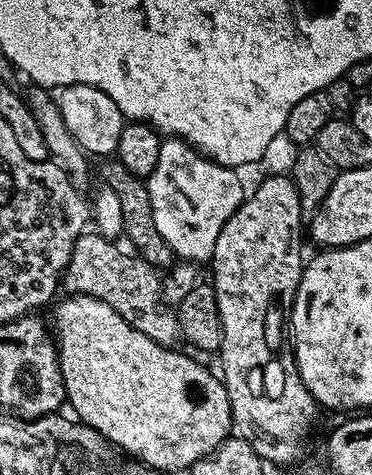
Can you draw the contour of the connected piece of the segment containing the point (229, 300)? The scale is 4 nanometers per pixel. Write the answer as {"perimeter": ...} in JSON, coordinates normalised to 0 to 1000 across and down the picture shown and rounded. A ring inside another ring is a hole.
{"perimeter":[[[782,371],[720,373],[680,406],[675,400],[672,411],[659,413],[653,427],[629,444],[629,453],[618,453],[618,461],[608,461],[597,486],[586,486],[586,512],[575,512],[575,528],[570,531],[570,547],[565,552],[565,564],[570,564],[565,598],[570,606],[581,611],[586,663],[597,680],[597,722],[586,737],[586,754],[591,752],[591,777],[586,775],[586,785],[610,821],[629,819],[629,823],[651,827],[651,802],[645,802],[651,781],[656,781],[656,785],[667,781],[667,764],[672,764],[672,777],[688,777],[694,764],[710,764],[710,752],[704,752],[704,747],[694,752],[694,739],[710,739],[710,747],[715,747],[715,731],[758,731],[753,707],[777,691],[785,640],[796,627],[796,606],[812,587],[817,560],[823,556],[823,541],[806,535],[806,491],[812,499],[812,465],[806,474],[806,455],[812,455],[812,442],[806,421],[801,419],[801,402],[796,400],[796,389],[785,381]]]}

